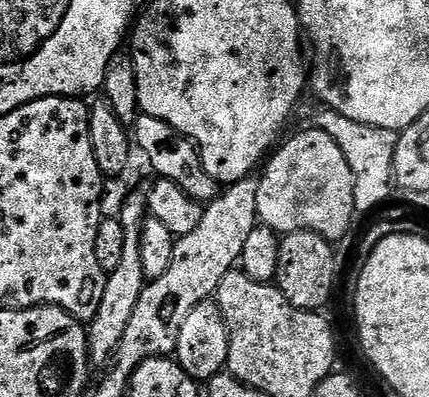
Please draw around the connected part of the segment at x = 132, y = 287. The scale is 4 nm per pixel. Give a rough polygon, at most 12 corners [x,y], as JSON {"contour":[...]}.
{"contour":[[147,196],[118,213],[126,244],[87,326],[91,364],[107,366],[144,286]]}

